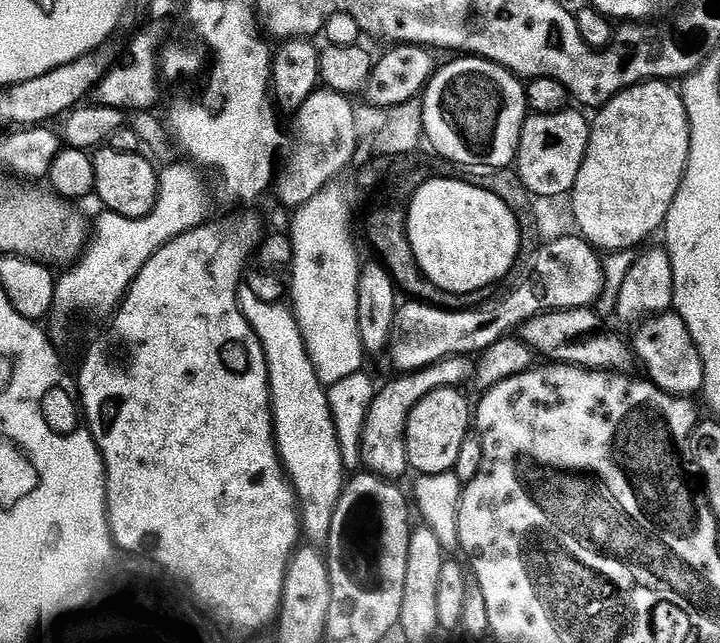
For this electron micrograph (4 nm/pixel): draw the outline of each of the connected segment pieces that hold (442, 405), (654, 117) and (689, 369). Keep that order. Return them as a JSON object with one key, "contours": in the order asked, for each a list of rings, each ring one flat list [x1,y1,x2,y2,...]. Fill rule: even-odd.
{"contours":[[[456,386,435,388,422,398,422,402,418,402,418,406,414,406,406,426,408,466,413,473,421,476,442,475,455,469,462,442,466,442,474,420,473,409,470,404,468,408,468,400,460,391]],[[650,80,643,84,634,84,631,88,627,88,624,92,612,97,609,104,605,104,603,108,595,113,594,119,590,124,588,134,588,149,584,155,582,162,582,170,578,170,578,178,574,182,572,191,572,205,574,206,574,216,576,218,576,226,579,235,583,236,593,248,603,250,605,253,621,252,624,249,635,249,636,244,643,245,651,232,659,233,661,231,664,219,668,216,670,206,674,202,674,198,680,189,680,183,684,177,684,171,688,165,688,155,690,154,690,126,688,125,688,114,684,100,680,97,679,91,673,87,671,83,663,80]],[[669,310,653,316,647,317,639,325,640,328,636,332,636,348,634,344,634,356,641,360,648,367,646,372,647,379,657,384,664,392,670,392,676,396,688,396,692,393,699,393,704,387,704,367,702,366,702,358,698,354,698,350,694,346,694,338,690,338,690,330,686,326,686,322,682,322,682,318,677,316,675,311]]]}

